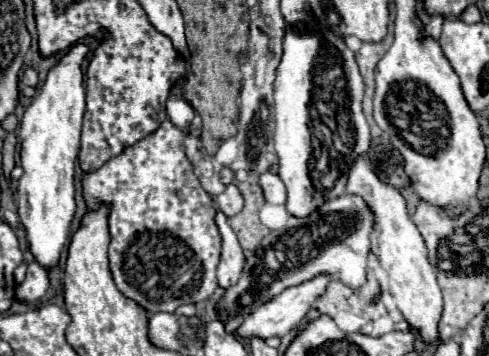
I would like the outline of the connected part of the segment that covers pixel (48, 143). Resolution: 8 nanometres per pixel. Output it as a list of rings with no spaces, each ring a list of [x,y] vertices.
[[[76,42],[58,58],[20,122],[20,164],[24,168],[24,176],[18,182],[18,214],[26,228],[34,258],[46,268],[58,264],[76,210],[74,162],[80,148],[80,130],[86,112],[82,64],[88,52],[88,44]]]

